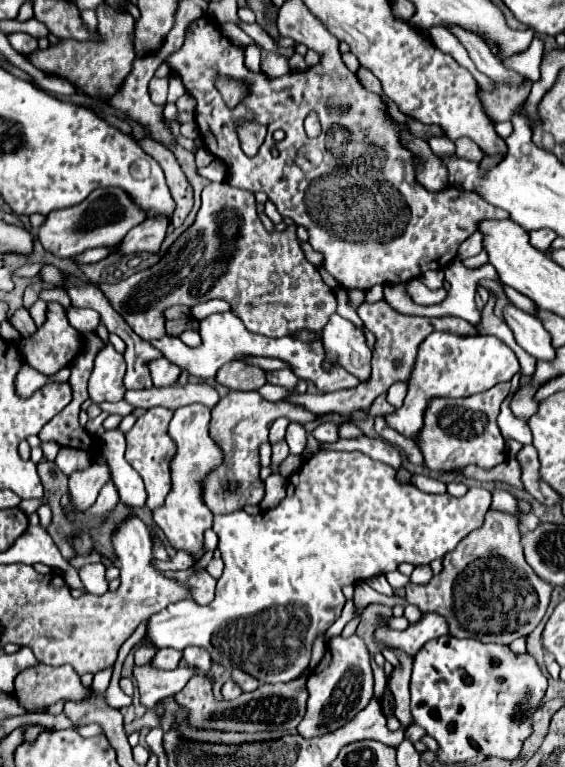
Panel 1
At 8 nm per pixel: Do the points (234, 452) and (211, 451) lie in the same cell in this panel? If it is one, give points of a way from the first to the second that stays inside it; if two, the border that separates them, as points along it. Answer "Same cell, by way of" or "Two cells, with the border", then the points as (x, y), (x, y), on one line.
Two cells, with the border (211, 409), (212, 420), (210, 429), (212, 437), (221, 445), (222, 451), (225, 453), (224, 464), (206, 479), (204, 485), (204, 501), (214, 515)

